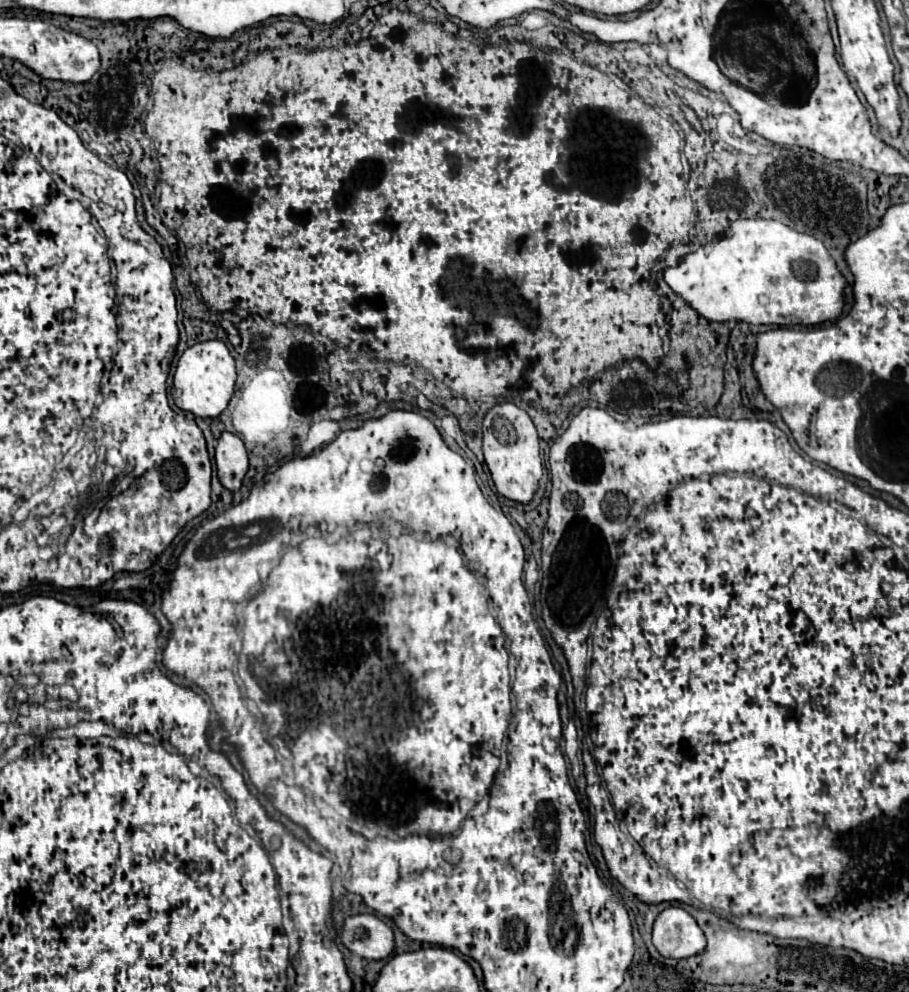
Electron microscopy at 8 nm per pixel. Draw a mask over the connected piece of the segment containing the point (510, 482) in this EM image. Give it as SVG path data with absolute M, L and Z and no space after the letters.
M513 403L493 407L483 421L483 453L497 491L511 501L529 503L543 475L539 437L531 417Z

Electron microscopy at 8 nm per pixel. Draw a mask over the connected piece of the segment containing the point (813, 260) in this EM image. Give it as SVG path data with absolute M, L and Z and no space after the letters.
M739 219L721 237L683 257L681 265L665 269L667 285L709 321L745 321L751 325L817 325L833 321L845 305L845 277L839 273L823 241L769 219Z

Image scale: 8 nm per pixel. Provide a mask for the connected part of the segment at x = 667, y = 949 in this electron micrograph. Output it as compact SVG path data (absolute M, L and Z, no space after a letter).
M667 907L653 925L653 945L663 957L685 959L705 951L707 941L697 921L681 907Z

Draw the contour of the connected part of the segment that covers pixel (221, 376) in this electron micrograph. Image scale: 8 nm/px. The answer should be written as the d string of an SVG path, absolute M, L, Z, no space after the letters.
M203 341L185 349L173 377L173 401L181 411L189 411L201 419L215 419L229 405L235 391L235 359L221 341Z

